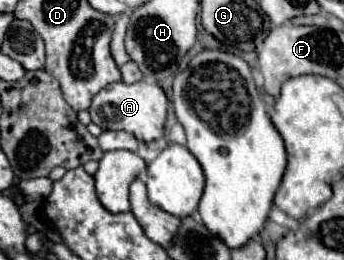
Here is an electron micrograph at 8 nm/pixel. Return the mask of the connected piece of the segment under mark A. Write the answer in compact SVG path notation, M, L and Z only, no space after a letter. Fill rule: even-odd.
M136 81L132 85L128 83L112 83L102 93L98 93L92 99L90 105L90 115L96 125L102 129L114 129L114 131L128 131L134 137L138 137L144 143L150 143L154 139L160 139L164 135L164 125L166 125L166 115L168 115L168 99L166 93L162 91L160 85L150 85L146 81Z

